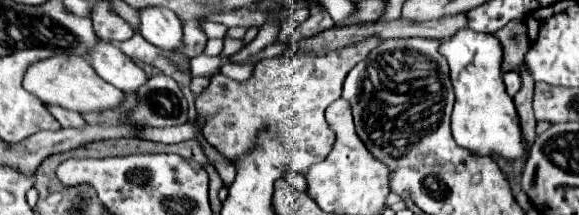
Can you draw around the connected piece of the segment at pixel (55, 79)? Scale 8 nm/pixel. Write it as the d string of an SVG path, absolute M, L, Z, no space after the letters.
M55 54L51 58L31 64L23 76L23 88L35 94L43 104L61 104L63 108L75 112L101 112L115 108L123 102L123 92L113 84L101 80L97 72L89 68L89 62L83 56L73 54Z

